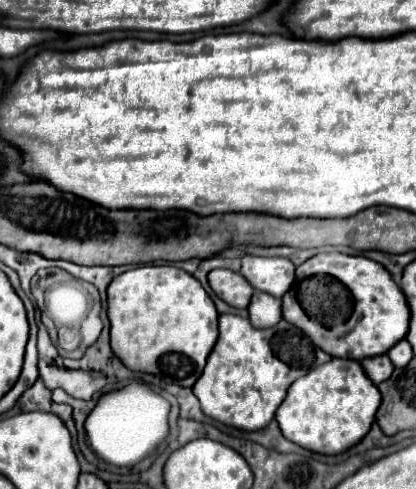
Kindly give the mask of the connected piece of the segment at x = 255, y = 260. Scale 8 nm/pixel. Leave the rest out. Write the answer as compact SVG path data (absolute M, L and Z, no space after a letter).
M245 254L241 258L241 274L253 288L281 298L295 282L295 264L283 256L265 258Z

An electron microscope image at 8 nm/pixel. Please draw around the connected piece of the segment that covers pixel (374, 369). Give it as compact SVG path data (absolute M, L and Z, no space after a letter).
M387 354L373 356L373 358L363 358L361 366L363 366L363 370L367 372L367 376L371 378L373 384L379 384L379 382L387 380L391 376L391 372L393 372L393 364L391 364Z

